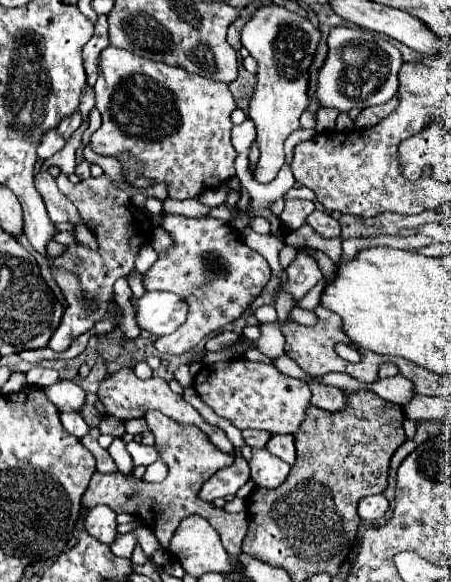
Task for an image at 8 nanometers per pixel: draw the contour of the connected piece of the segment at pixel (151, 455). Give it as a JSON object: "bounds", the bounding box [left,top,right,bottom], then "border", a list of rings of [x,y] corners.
{"bounds":[127,443,159,465],"border":[[[127,443],[127,451],[133,457],[133,465],[151,465],[159,459],[159,447],[153,445],[139,445],[139,443]]]}

